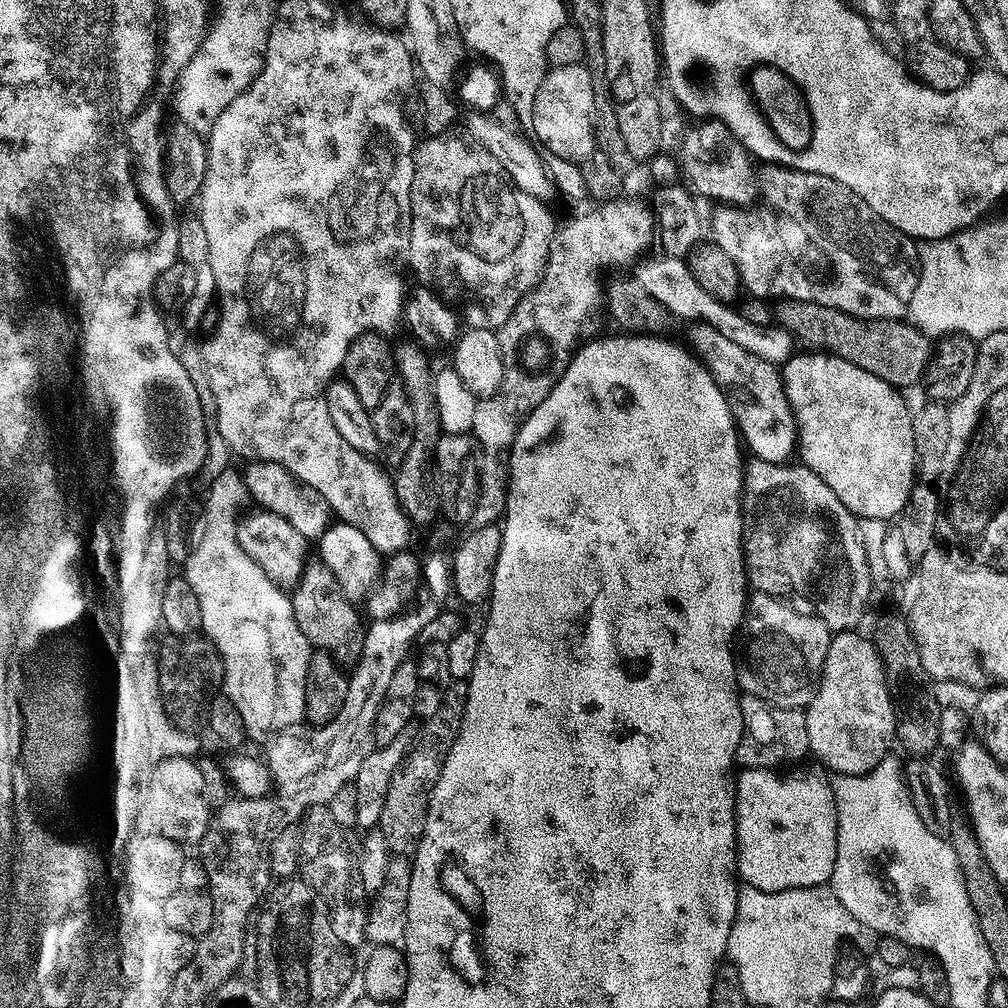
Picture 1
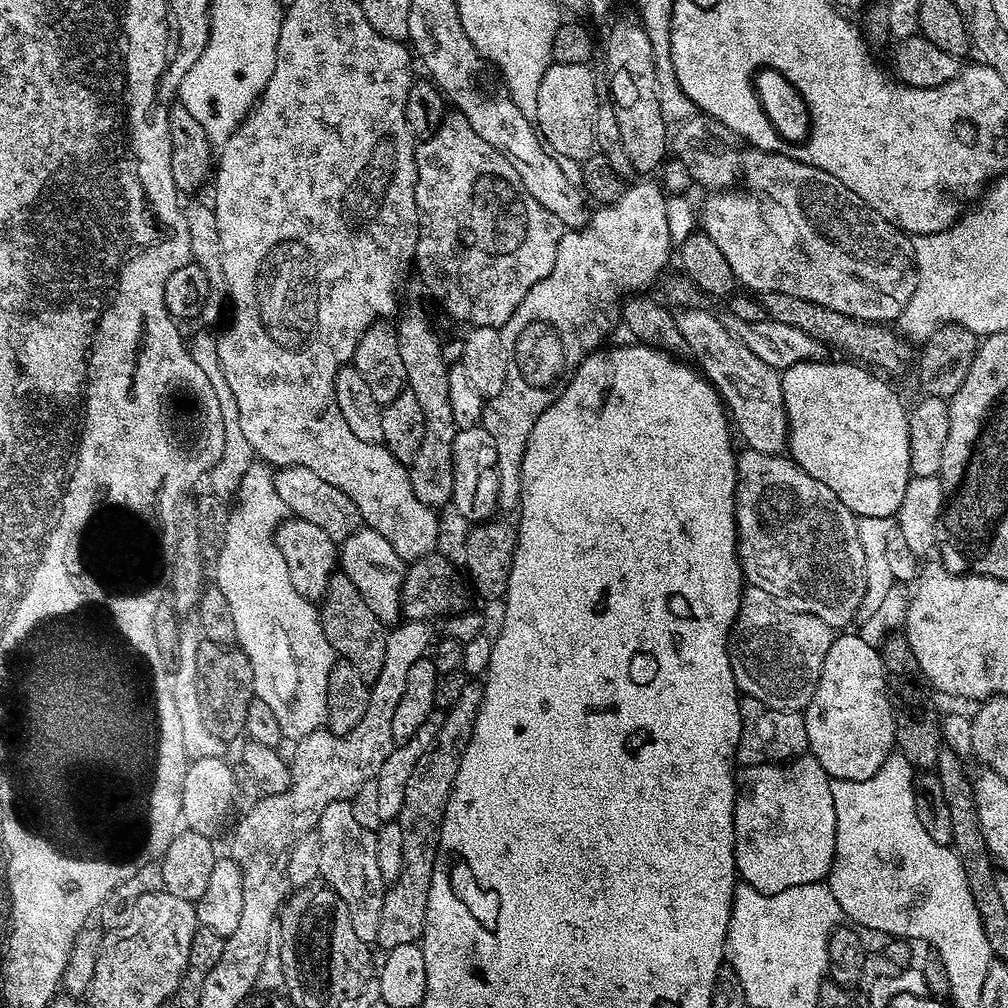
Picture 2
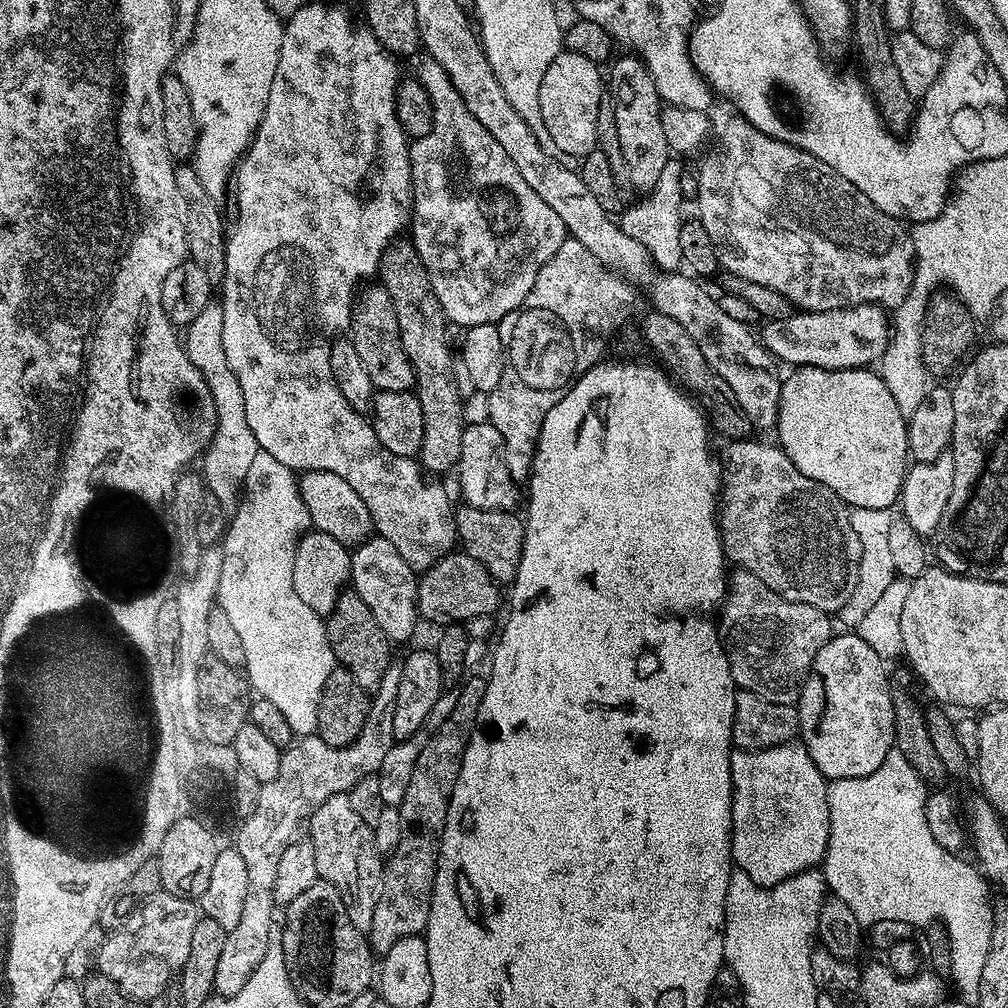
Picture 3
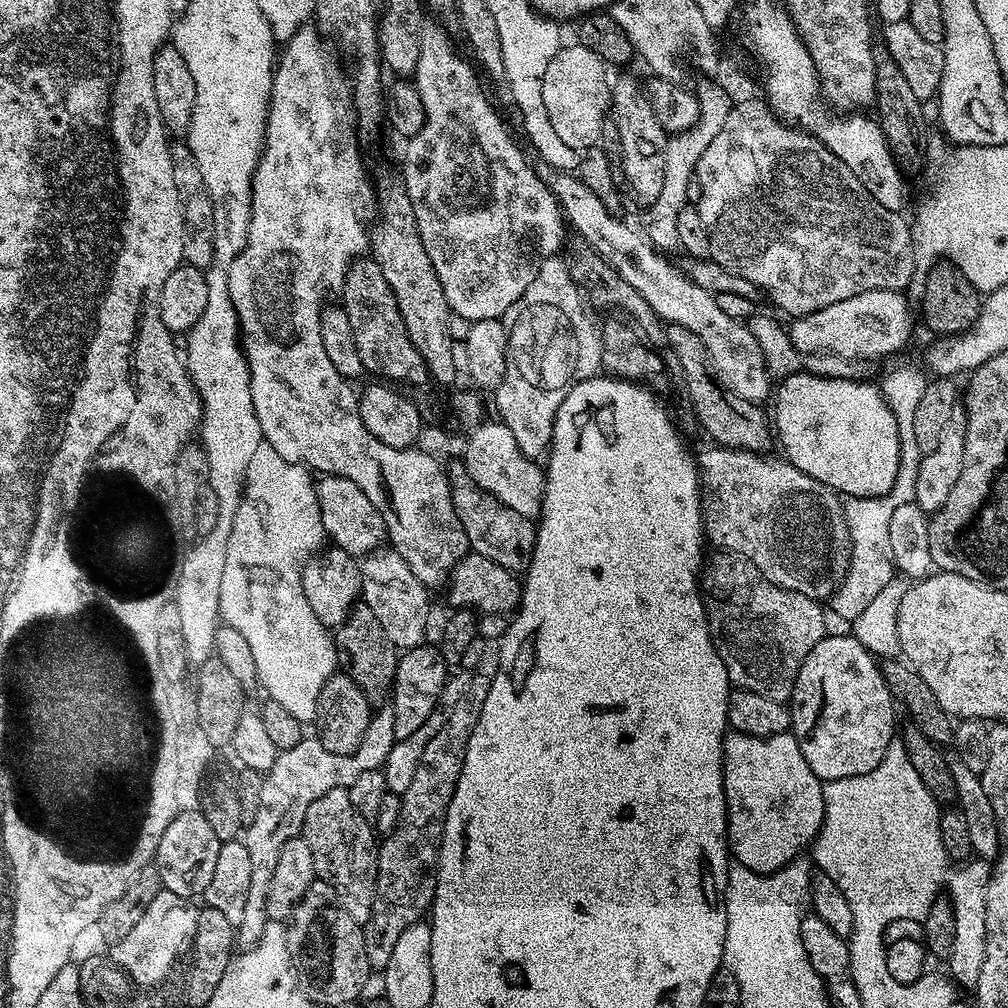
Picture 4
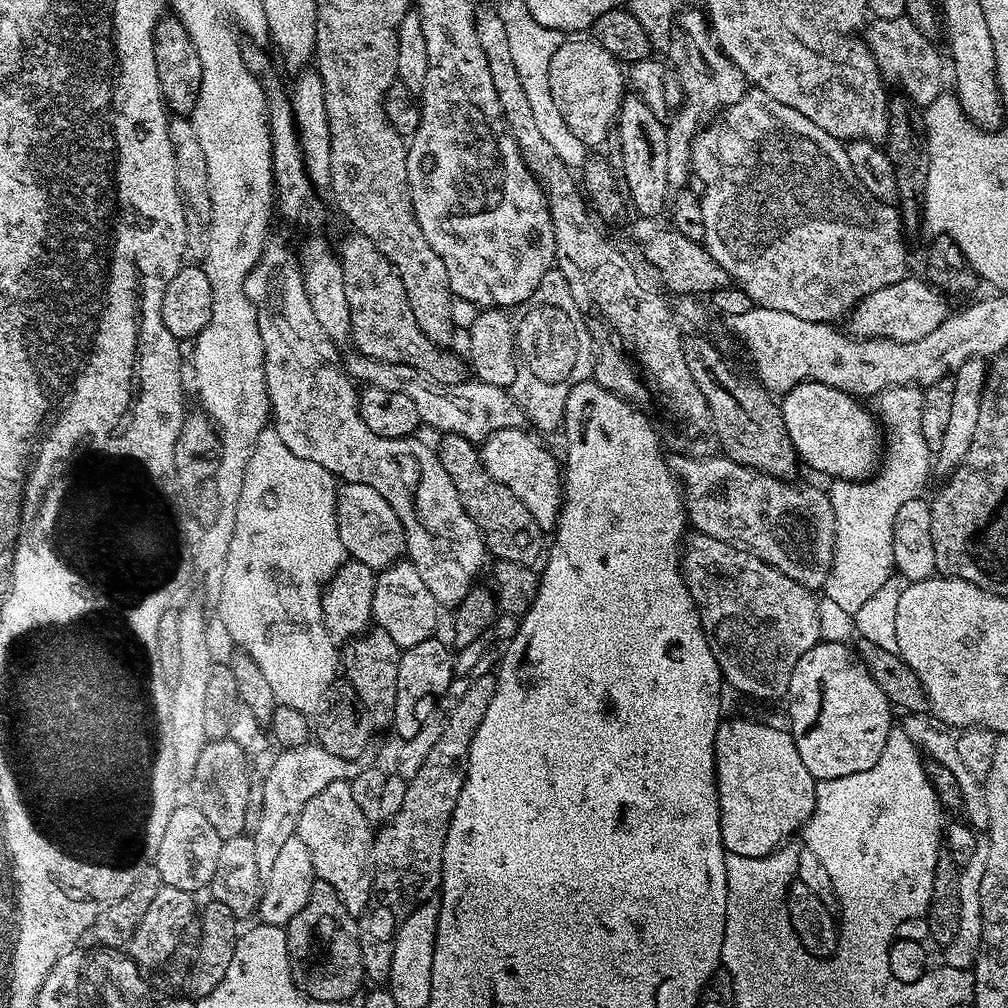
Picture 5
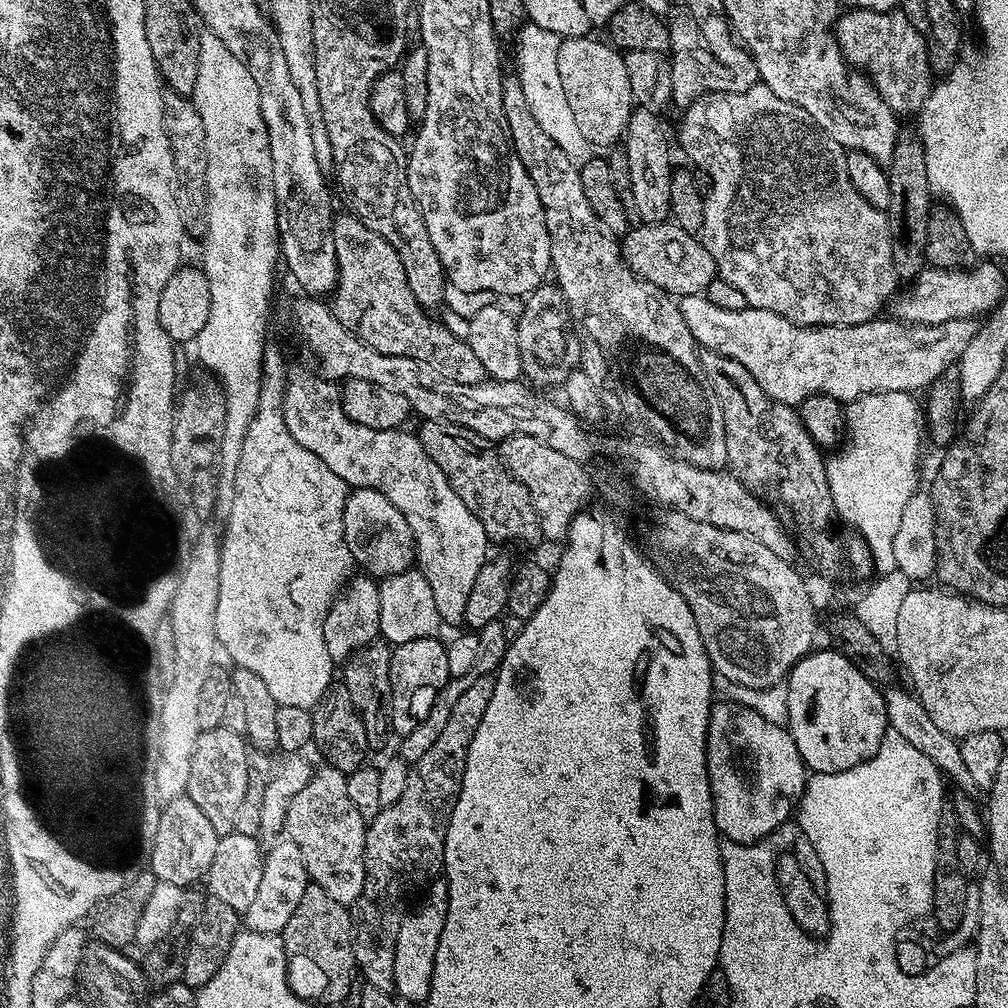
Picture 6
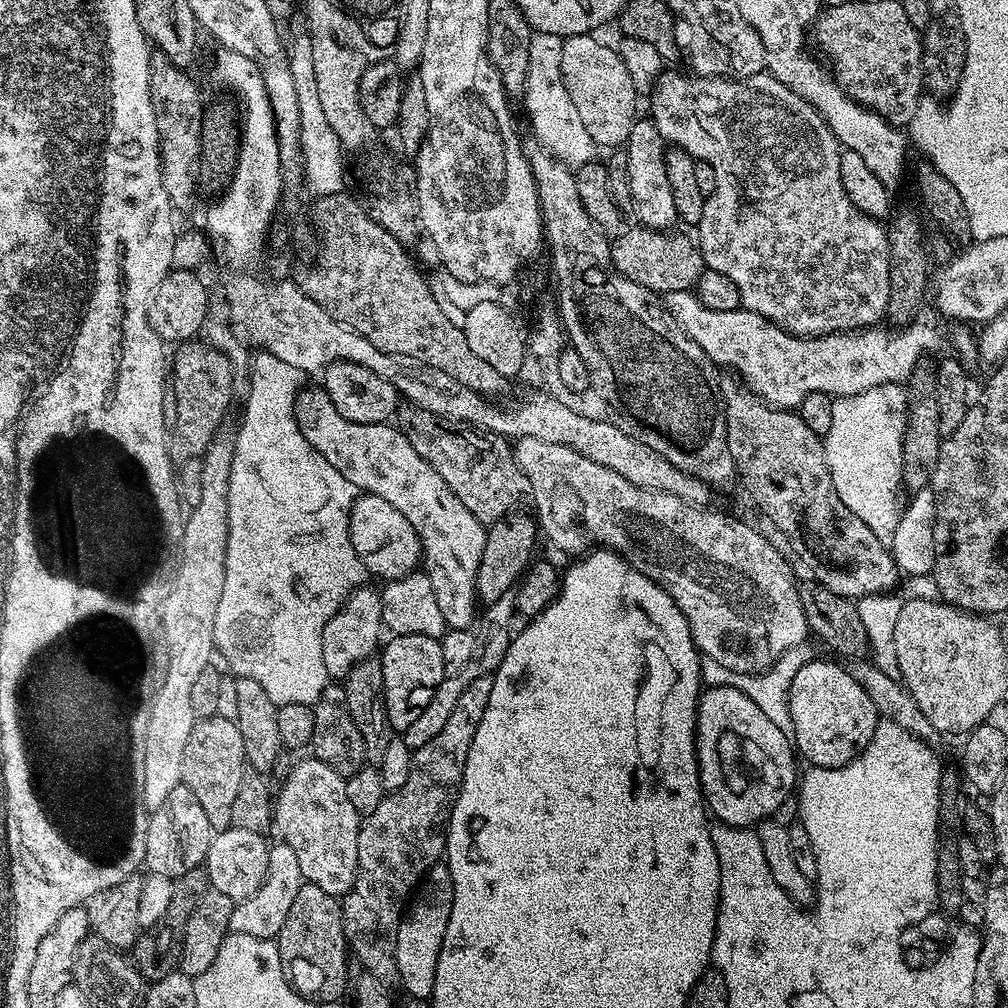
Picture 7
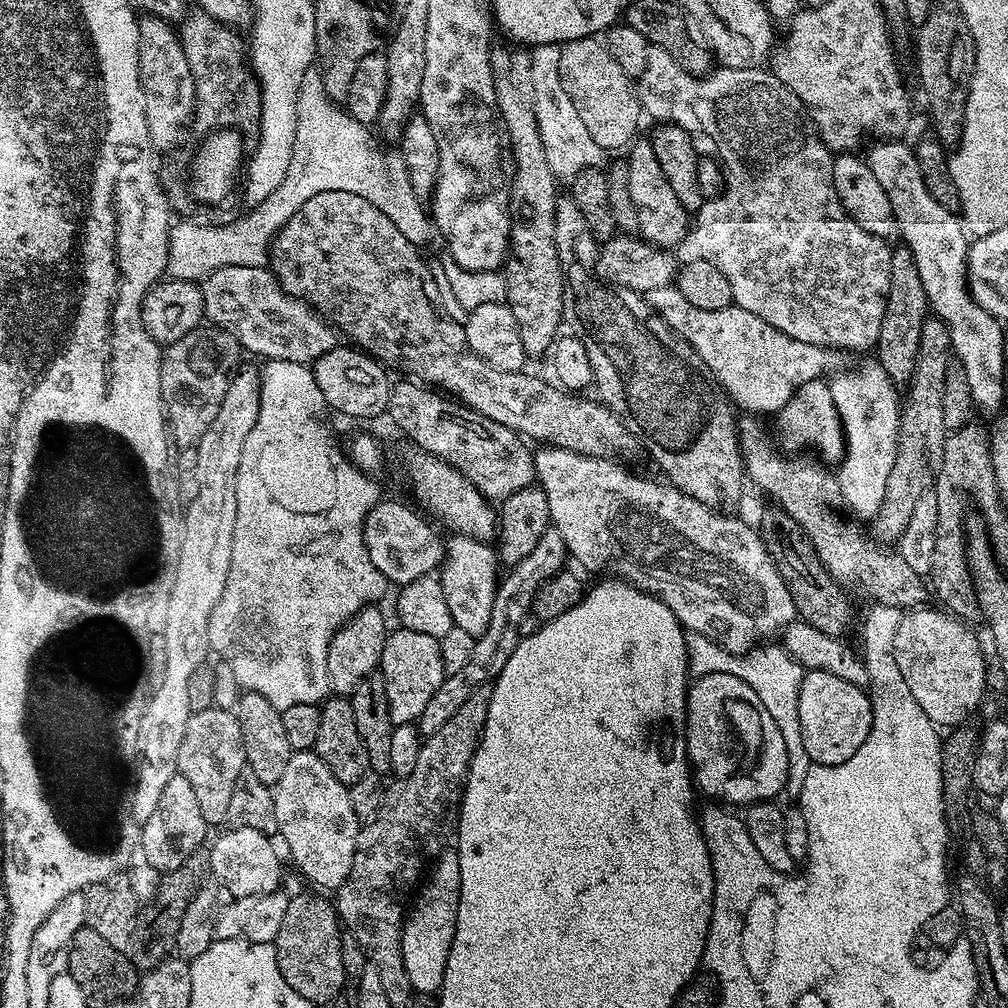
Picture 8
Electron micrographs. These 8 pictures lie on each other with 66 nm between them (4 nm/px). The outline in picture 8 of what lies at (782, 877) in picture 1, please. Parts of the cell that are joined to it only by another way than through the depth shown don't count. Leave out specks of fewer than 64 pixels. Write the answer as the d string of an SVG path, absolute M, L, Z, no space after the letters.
M721 670L718 672L707 672L705 676L695 677L688 686L688 709L686 710L686 722L684 723L684 741L688 747L688 758L690 767L694 773L694 784L697 789L700 788L708 796L713 796L713 801L723 802L728 804L740 804L739 806L747 806L749 804L759 804L761 802L771 801L772 796L776 796L785 791L785 784L787 782L787 756L786 745L782 742L781 731L778 730L777 723L770 718L769 711L765 706L762 706L761 699L750 688L746 686L746 682L742 682L742 678L738 678L730 670Z

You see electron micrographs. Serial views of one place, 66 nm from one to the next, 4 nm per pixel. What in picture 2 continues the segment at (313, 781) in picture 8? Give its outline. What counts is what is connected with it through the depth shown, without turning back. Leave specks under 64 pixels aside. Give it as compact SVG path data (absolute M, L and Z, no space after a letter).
M335 800L330 802L330 806L326 806L326 810L322 810L314 834L320 843L318 862L323 883L334 889L342 902L346 902L354 934L358 934L364 944L375 945L378 918L382 914L386 891L384 879L378 870L375 831L365 828L354 818L348 800Z

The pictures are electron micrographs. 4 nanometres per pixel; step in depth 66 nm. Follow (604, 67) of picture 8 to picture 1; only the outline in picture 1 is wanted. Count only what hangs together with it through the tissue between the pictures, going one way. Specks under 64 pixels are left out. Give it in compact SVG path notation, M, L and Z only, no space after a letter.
M578 63L545 71L542 86L538 86L538 94L534 98L530 132L535 143L549 157L569 160L572 166L583 164L586 158L598 151L594 138L594 82L589 68Z

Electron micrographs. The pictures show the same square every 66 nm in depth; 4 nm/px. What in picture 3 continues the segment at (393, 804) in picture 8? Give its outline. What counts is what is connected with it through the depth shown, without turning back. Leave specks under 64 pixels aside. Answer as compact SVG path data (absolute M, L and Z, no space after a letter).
M480 674L469 675L459 685L456 692L456 705L450 718L446 718L446 722L442 722L439 730L428 739L422 754L418 754L418 762L414 762L414 774L410 777L410 787L406 789L406 798L402 798L399 806L402 834L398 838L398 846L394 846L394 850L387 853L384 860L384 880L380 883L380 897L374 906L374 918L370 922L370 930L366 933L368 946L373 953L386 953L390 950L390 946L402 942L402 938L419 936L427 929L434 878L440 857L440 840L444 836L450 798L454 794L456 779L462 770L464 751L470 742L472 731L476 728L476 709L482 706L482 698L486 694L485 677L476 675Z

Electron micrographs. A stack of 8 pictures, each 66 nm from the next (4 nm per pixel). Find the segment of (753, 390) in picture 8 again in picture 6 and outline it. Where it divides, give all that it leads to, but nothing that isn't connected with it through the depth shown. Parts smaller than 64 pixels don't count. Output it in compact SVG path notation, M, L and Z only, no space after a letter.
M704 294L681 296L678 303L682 310L682 318L686 318L686 326L690 326L690 334L701 349L717 352L726 358L734 358L734 362L742 362L742 366L746 366L746 370L754 374L754 382L762 386L768 397L780 404L793 406L803 405L811 401L813 396L828 396L831 400L853 402L875 392L923 393L947 368L960 361L962 350L970 346L970 340L974 338L978 329L975 319L909 326L895 318L877 318L861 324L843 324L840 328L807 328L790 322L770 310L750 307L742 310L722 310L722 306L714 306L714 302L710 302Z

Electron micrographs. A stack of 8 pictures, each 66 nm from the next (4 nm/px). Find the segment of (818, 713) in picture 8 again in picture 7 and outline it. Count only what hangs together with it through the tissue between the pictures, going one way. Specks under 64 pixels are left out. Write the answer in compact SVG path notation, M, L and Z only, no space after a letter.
M820 658L802 666L802 670L795 675L789 706L795 751L803 759L805 756L809 765L818 768L841 768L843 764L849 764L874 738L882 718L866 689L851 677L844 664Z

